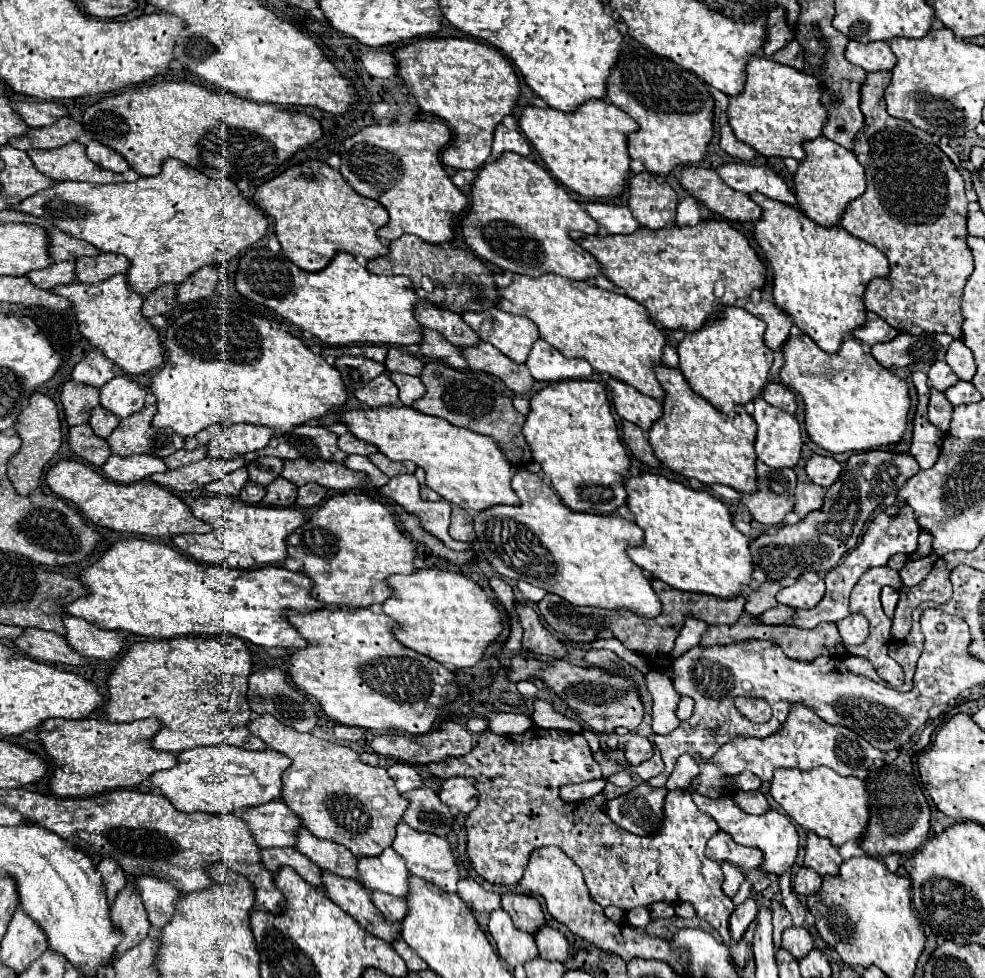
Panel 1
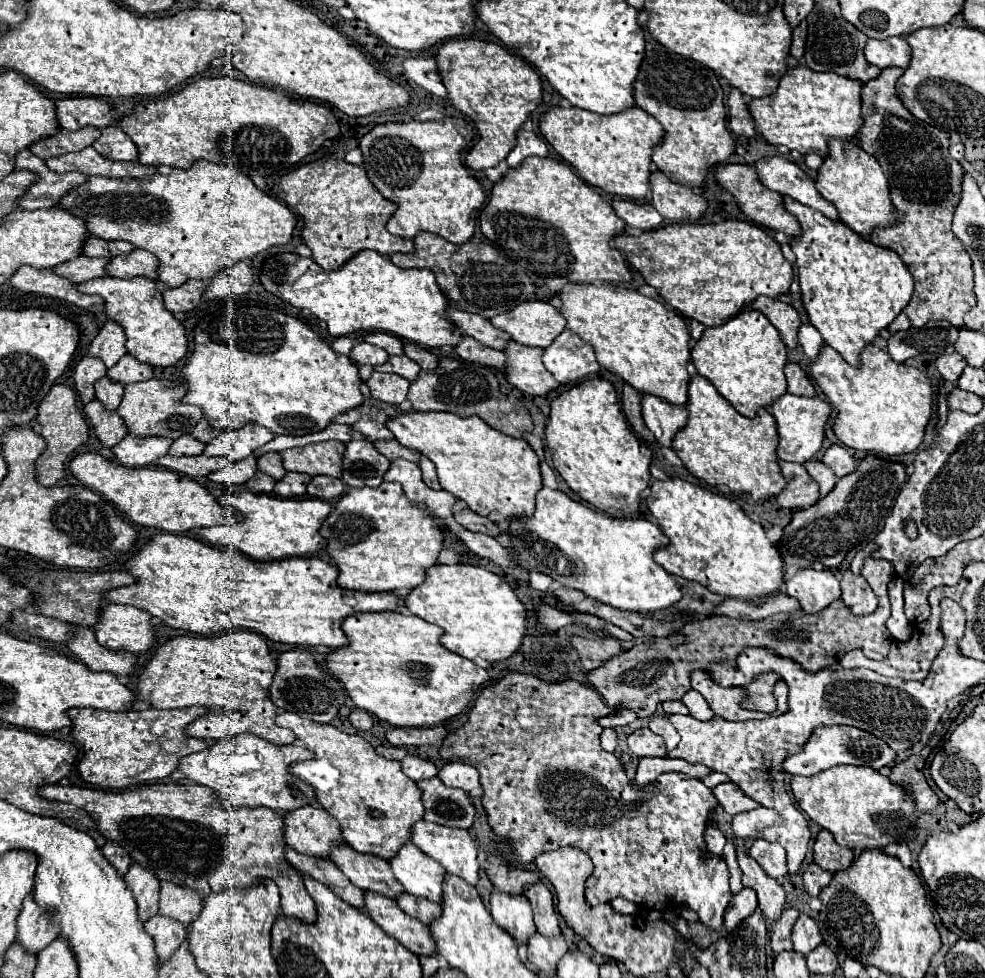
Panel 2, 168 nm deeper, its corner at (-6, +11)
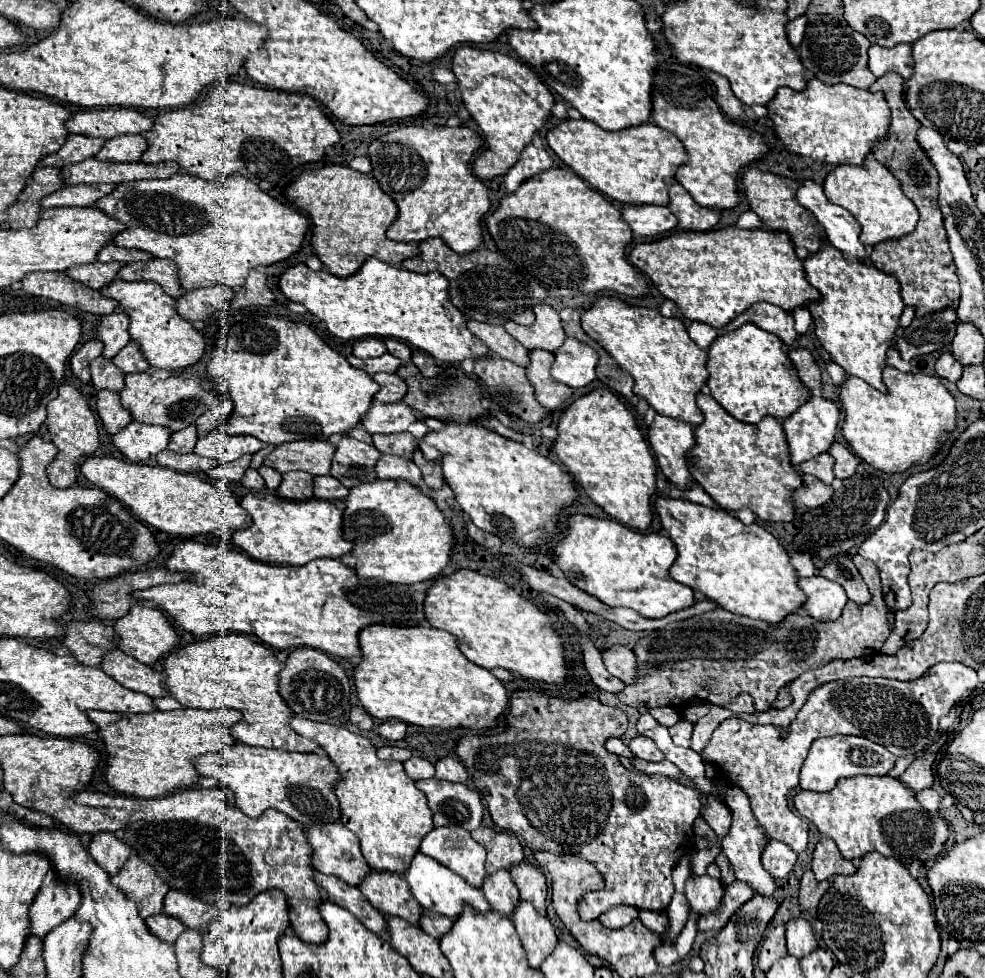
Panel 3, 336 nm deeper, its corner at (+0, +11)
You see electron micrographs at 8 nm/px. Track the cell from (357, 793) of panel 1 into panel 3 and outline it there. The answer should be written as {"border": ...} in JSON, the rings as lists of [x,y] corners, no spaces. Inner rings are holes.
{"border":[[[350,731],[350,759],[342,759],[340,775],[342,781],[336,785],[336,795],[342,807],[342,823],[348,823],[348,829],[358,835],[362,853],[372,869],[390,871],[390,873],[404,873],[414,859],[414,853],[420,851],[420,843],[426,833],[434,829],[432,811],[428,807],[428,799],[420,789],[416,789],[414,779],[404,773],[404,765],[400,761],[382,761],[376,757],[376,747]]]}

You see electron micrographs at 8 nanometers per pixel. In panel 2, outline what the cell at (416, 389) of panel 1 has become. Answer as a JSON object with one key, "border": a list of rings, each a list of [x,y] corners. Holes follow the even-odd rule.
{"border":[[[400,355],[400,357],[390,357],[386,361],[386,365],[378,367],[378,371],[402,375],[404,379],[408,379],[412,383],[418,377],[418,373],[420,373],[420,365],[416,361],[412,361],[412,359],[408,359],[406,355]]]}

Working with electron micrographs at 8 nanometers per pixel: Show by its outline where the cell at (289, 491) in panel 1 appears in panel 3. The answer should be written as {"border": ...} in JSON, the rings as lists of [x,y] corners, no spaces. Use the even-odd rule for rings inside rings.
{"border":[[[290,471],[282,475],[282,483],[276,489],[276,493],[282,499],[290,499],[290,501],[306,501],[312,499],[314,493],[314,477],[306,471]],[[300,481],[304,481],[304,485],[300,485]]]}

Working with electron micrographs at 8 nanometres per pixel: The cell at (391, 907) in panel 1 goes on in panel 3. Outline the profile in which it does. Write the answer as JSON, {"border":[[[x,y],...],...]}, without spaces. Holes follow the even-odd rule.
{"border":[[[424,911],[422,919],[420,919],[420,929],[424,929],[428,935],[432,935],[434,939],[442,939],[442,935],[446,935],[452,929],[452,919],[444,917],[444,915],[432,915],[430,911]]]}

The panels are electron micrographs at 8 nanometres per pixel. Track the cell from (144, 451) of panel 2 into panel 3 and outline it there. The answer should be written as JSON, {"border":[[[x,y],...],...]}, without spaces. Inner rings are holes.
{"border":[[[132,421],[118,435],[112,437],[114,445],[134,463],[142,463],[166,449],[170,431],[162,425],[146,425]]]}

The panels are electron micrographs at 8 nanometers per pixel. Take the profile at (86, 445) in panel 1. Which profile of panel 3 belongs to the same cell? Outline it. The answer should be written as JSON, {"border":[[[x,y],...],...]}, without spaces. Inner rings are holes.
{"border":[[[108,389],[100,391],[96,399],[96,411],[98,411],[98,417],[102,419],[104,429],[110,435],[120,433],[132,421],[132,413],[122,407],[120,395],[116,391],[108,391]]]}

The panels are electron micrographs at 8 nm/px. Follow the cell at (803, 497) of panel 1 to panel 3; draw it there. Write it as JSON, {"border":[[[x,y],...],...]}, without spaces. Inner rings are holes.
{"border":[[[822,453],[820,457],[814,457],[810,461],[804,461],[798,465],[802,473],[808,473],[808,475],[814,475],[818,477],[822,483],[826,485],[832,485],[834,481],[834,459],[830,453]]]}

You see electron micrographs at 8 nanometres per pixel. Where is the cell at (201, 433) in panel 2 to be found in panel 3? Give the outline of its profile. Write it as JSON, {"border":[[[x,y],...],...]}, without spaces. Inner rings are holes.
{"border":[[[224,399],[220,401],[220,405],[212,407],[208,413],[204,413],[196,425],[198,425],[198,437],[206,437],[210,431],[214,431],[216,427],[220,427],[224,423],[224,419],[228,419],[228,415],[232,415],[232,401]]]}

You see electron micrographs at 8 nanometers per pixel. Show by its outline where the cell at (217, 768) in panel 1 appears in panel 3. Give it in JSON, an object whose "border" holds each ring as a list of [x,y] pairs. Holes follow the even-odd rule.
{"border":[[[236,743],[222,749],[220,753],[206,753],[198,757],[194,765],[200,775],[214,777],[230,787],[236,795],[236,807],[240,807],[248,817],[260,817],[266,809],[276,809],[306,827],[338,823],[342,819],[340,803],[334,793],[336,781],[340,781],[340,773],[326,755],[276,751]]]}

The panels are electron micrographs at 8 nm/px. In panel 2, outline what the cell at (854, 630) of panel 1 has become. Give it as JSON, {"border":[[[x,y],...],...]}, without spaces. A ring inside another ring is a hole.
{"border":[[[844,571],[842,575],[842,601],[854,615],[870,615],[876,611],[876,595],[862,575]]]}

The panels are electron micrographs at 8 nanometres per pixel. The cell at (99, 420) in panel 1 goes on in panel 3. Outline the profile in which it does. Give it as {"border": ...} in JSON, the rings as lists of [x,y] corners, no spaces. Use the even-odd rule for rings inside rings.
{"border":[[[100,355],[96,361],[90,365],[92,373],[92,383],[94,387],[100,389],[110,389],[110,391],[122,391],[124,389],[124,373],[112,363],[112,359]]]}

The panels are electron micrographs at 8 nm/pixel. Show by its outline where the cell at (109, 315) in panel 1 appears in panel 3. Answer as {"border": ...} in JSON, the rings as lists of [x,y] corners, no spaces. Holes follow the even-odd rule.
{"border":[[[114,281],[108,289],[102,289],[106,297],[112,297],[120,303],[124,313],[130,317],[130,335],[140,345],[146,361],[160,369],[186,369],[198,363],[206,351],[204,335],[194,329],[194,325],[182,319],[176,311],[176,299],[172,299],[158,283],[152,281]]]}

